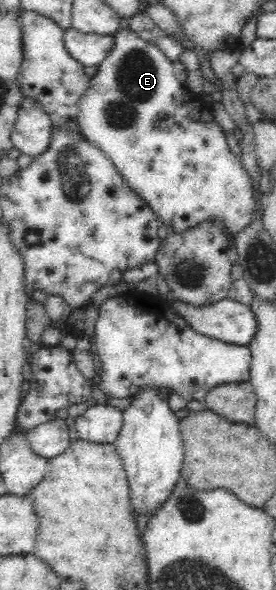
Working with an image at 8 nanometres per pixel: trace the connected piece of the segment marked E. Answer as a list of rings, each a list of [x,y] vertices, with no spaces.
[[[118,28],[114,46],[97,66],[90,86],[78,98],[78,124],[81,133],[95,144],[126,178],[130,188],[142,196],[158,219],[172,232],[182,232],[204,220],[222,223],[228,236],[252,223],[260,212],[254,183],[241,163],[241,156],[230,151],[224,131],[212,115],[211,102],[201,94],[190,93],[172,71],[172,61],[160,48],[142,39],[136,31]]]

